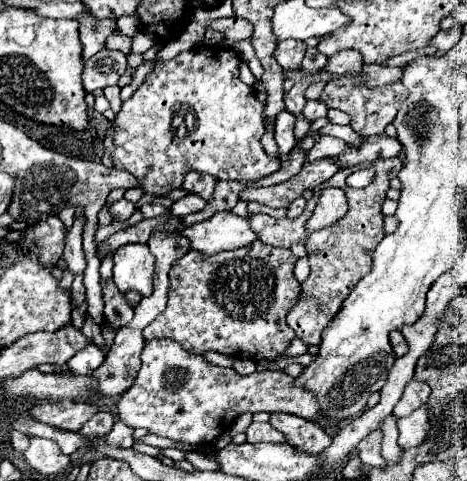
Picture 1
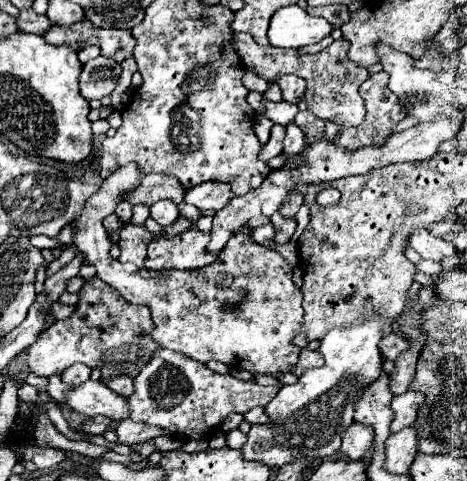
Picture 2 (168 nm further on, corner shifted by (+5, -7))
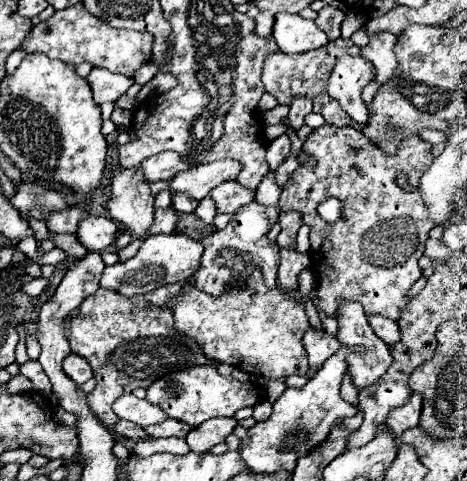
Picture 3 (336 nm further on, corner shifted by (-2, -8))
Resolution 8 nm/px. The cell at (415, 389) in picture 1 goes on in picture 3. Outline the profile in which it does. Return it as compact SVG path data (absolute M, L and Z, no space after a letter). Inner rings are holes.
M414 392L404 406L394 408L394 410L388 414L386 426L394 432L394 436L400 436L404 430L418 426L420 412L422 412L422 396Z

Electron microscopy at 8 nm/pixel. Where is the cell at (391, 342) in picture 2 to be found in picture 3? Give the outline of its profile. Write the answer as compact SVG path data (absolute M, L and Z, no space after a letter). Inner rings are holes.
M368 316L368 322L378 338L382 338L386 344L394 344L400 338L398 324L394 320L388 320L384 316Z

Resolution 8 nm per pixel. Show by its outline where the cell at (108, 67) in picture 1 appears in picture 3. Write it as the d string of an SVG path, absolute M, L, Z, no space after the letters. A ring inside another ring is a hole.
M92 68L92 72L88 74L86 80L88 80L88 84L90 84L92 92L94 92L96 104L116 102L134 84L132 78L112 74L112 72L104 72L102 68Z

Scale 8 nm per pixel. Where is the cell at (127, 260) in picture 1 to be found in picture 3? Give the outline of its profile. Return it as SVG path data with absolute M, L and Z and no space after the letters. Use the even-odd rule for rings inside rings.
M118 166L114 170L108 210L114 222L136 234L136 238L146 238L146 230L154 220L154 196L140 168Z

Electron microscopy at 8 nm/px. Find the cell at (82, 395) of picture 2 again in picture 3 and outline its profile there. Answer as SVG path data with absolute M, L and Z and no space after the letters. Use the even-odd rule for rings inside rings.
M134 394L120 396L120 400L116 400L112 408L118 414L118 418L130 420L142 428L150 426L150 424L160 424L168 418L160 406L156 406L148 400L138 400Z

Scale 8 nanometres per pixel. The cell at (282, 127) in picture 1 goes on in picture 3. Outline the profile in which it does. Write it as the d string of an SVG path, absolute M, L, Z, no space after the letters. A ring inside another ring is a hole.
M288 134L272 140L268 144L268 148L266 148L266 160L270 164L270 170L276 170L288 158L288 154L290 154L290 138L288 138Z

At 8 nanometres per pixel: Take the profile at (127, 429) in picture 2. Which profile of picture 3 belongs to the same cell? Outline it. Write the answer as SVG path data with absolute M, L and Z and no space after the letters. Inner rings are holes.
M164 420L164 424L154 424L152 428L146 428L146 432L154 438L170 438L170 436L176 436L176 438L186 438L188 432L192 430L190 424L186 422L180 422L180 420Z

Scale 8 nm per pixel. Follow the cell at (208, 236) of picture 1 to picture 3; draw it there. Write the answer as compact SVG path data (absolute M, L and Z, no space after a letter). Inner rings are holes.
M176 234L148 236L144 240L144 244L140 246L136 256L124 260L124 262L118 262L114 266L106 266L104 268L102 280L100 280L100 288L112 290L112 292L120 292L122 296L130 298L130 296L136 296L136 294L146 294L150 290L156 290L156 288L160 288L164 284L184 282L200 266L202 252L204 252L204 248L202 248L200 242L188 240L184 236L176 236Z

